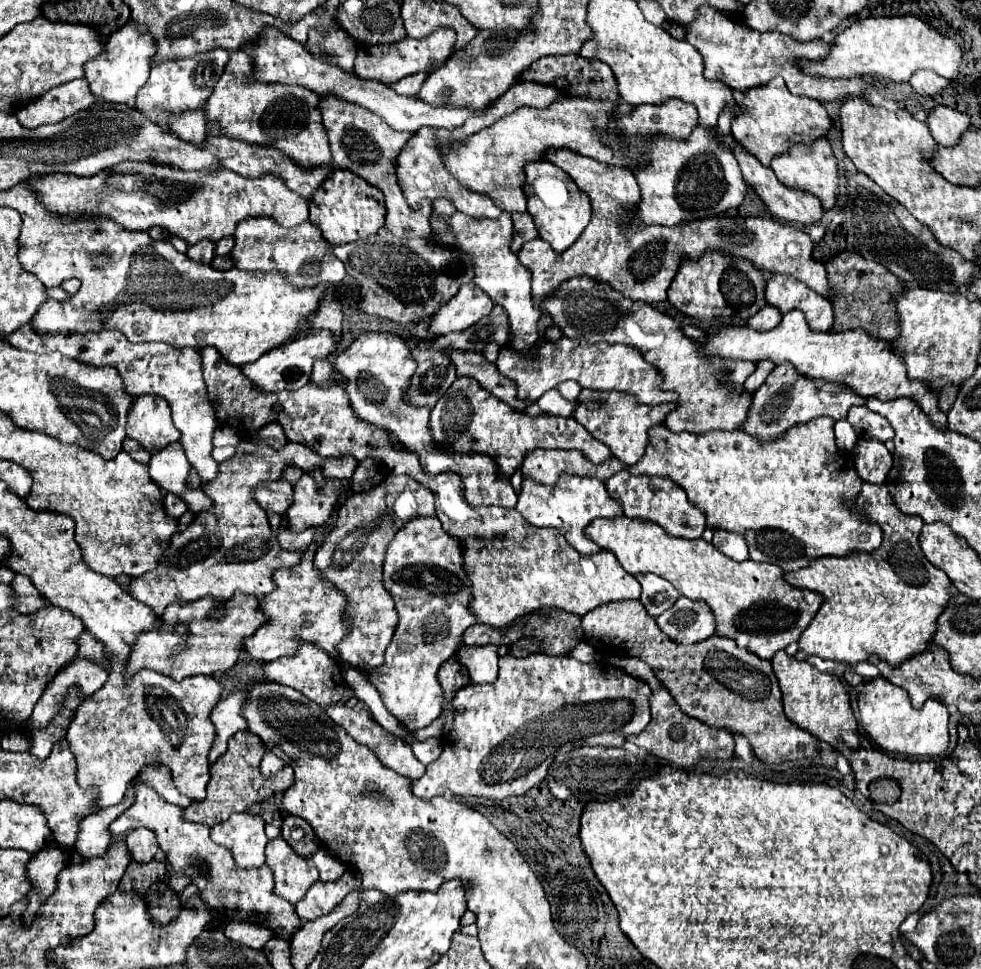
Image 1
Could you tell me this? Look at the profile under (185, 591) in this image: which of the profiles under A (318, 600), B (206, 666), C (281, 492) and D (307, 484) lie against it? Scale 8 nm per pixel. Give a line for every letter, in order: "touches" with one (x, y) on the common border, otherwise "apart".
A: touches (278, 568)
B: touches (209, 596)
C: touches (267, 480)
D: touches (337, 478)

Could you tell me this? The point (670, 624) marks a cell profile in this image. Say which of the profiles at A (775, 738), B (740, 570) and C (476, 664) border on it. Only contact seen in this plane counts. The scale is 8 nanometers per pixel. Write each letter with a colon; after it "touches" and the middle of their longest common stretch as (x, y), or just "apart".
A: touches (677, 641)
B: touches (706, 605)
C: apart

